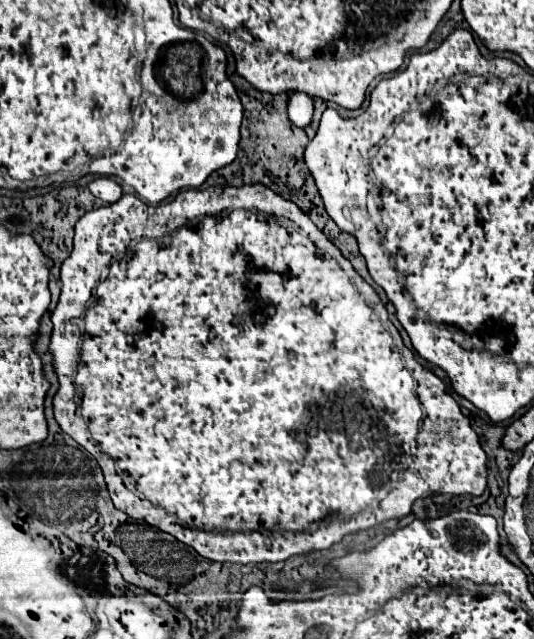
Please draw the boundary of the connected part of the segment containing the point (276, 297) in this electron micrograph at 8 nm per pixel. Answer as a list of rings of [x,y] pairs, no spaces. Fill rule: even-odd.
[[[253,183],[253,185],[243,185],[243,187],[225,187],[225,189],[221,189],[221,187],[189,189],[189,191],[181,191],[173,201],[159,203],[159,205],[147,205],[135,195],[123,195],[119,201],[115,201],[107,207],[99,207],[95,211],[85,213],[75,225],[73,251],[61,265],[61,297],[59,297],[59,303],[53,311],[53,315],[51,315],[51,321],[53,321],[53,335],[51,335],[51,345],[49,347],[53,351],[53,361],[55,361],[55,369],[57,369],[57,375],[59,375],[59,391],[53,397],[53,413],[55,413],[55,419],[57,419],[59,427],[97,459],[97,463],[101,465],[101,471],[105,475],[111,501],[119,511],[123,511],[125,515],[129,515],[135,521],[143,521],[151,527],[157,527],[157,529],[173,535],[175,539],[193,547],[201,557],[205,557],[209,561],[241,563],[241,565],[263,563],[263,561],[269,561],[269,563],[287,561],[289,557],[295,557],[295,555],[305,555],[305,553],[311,553],[311,551],[329,549],[331,545],[339,543],[349,533],[357,533],[357,531],[381,525],[381,523],[391,521],[391,519],[399,521],[399,519],[409,515],[411,505],[417,499],[429,497],[433,493],[481,495],[487,487],[487,467],[485,467],[487,455],[479,445],[479,435],[473,431],[469,419],[461,413],[457,401],[449,393],[445,393],[445,383],[441,379],[437,379],[431,371],[423,369],[415,361],[413,351],[403,345],[401,335],[390,321],[386,306],[376,291],[365,283],[365,279],[361,275],[357,275],[357,271],[351,267],[351,263],[317,229],[317,225],[309,219],[309,215],[303,213],[293,201],[281,197],[279,193],[275,193],[273,189],[269,189],[263,183]],[[79,309],[85,309],[85,321],[79,321],[79,317],[83,317],[83,315],[79,315]],[[77,341],[79,341],[79,353],[83,351],[81,357],[79,357],[79,369],[77,369]]]

